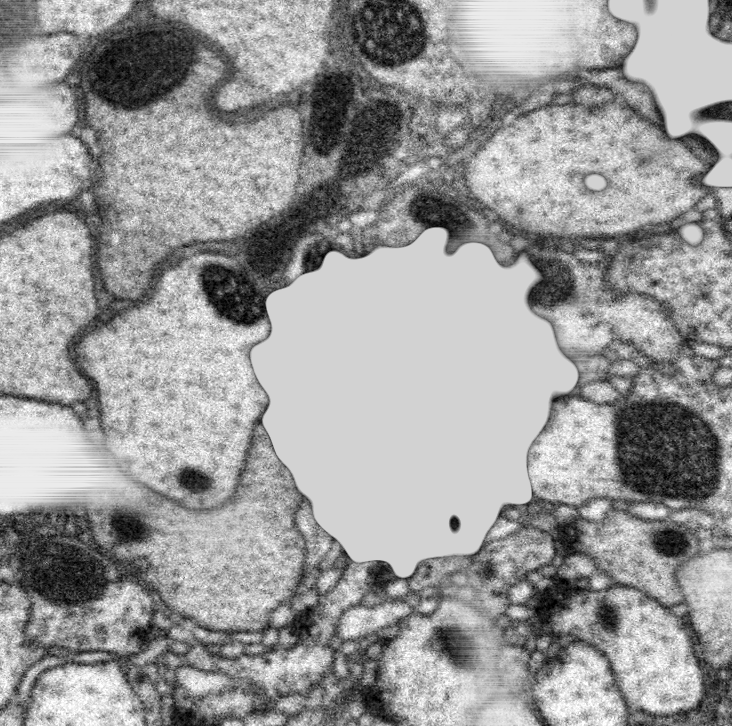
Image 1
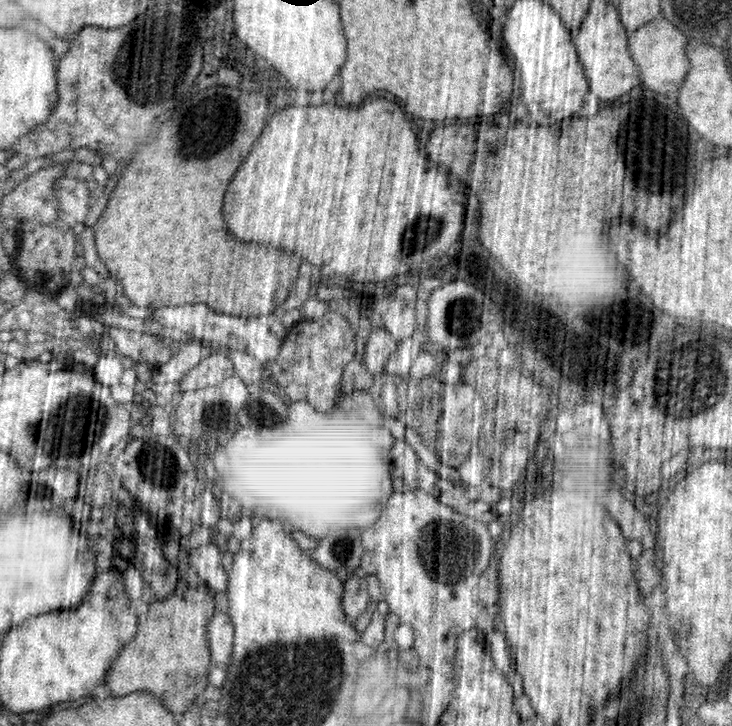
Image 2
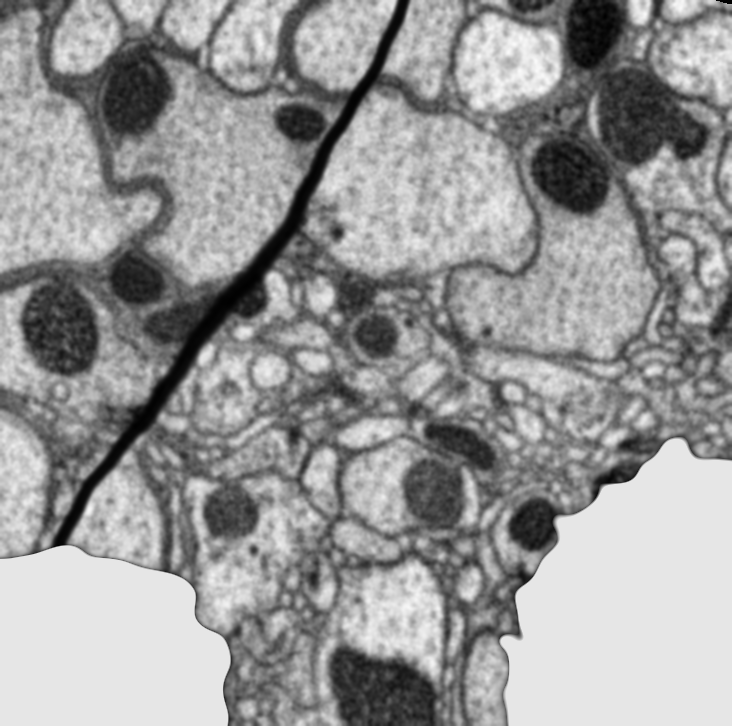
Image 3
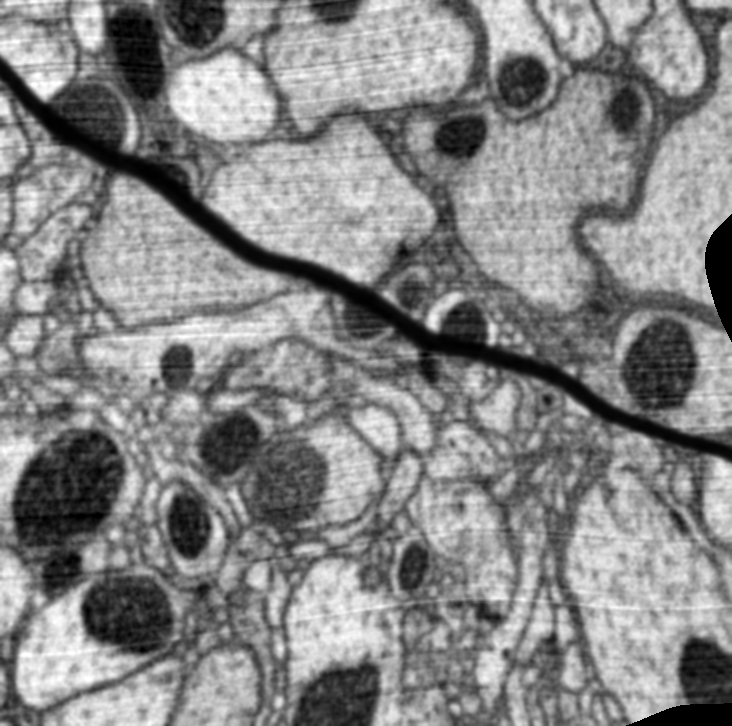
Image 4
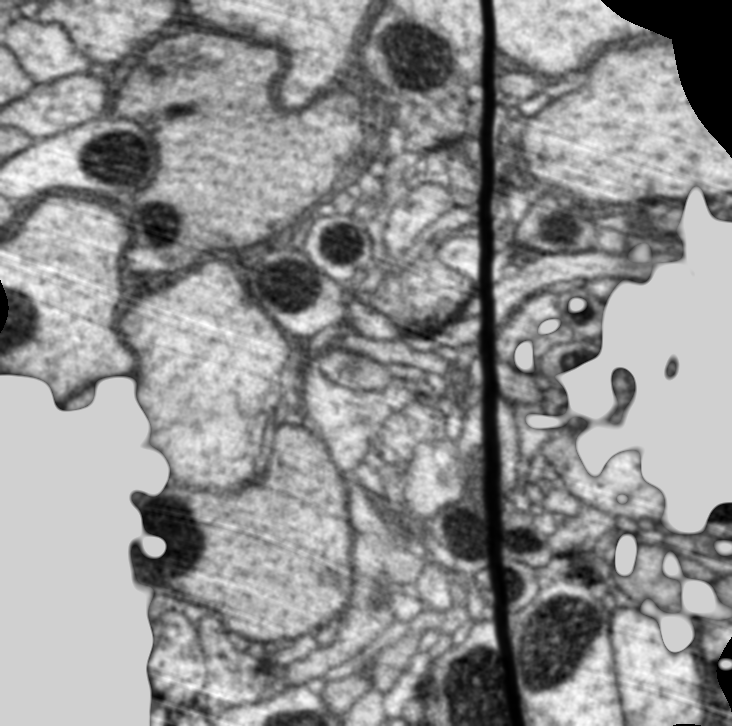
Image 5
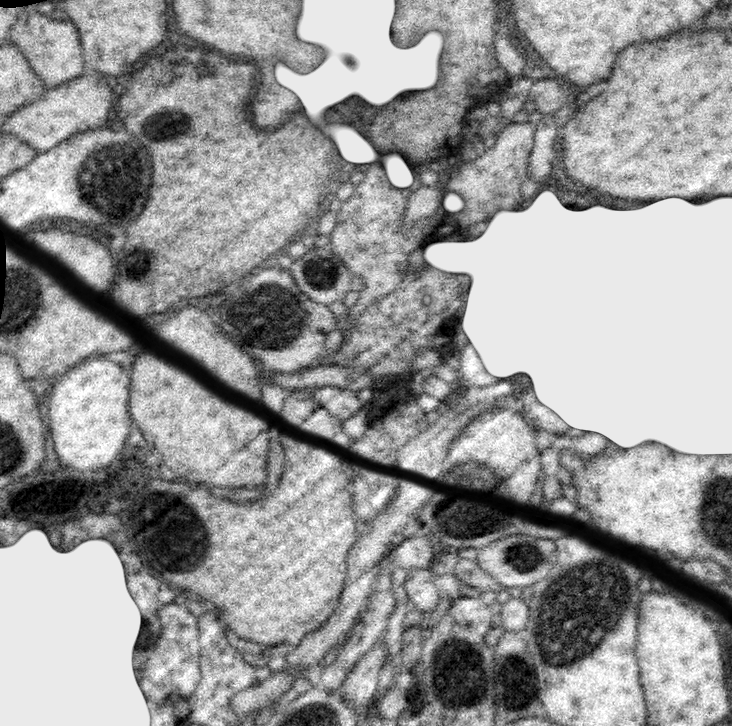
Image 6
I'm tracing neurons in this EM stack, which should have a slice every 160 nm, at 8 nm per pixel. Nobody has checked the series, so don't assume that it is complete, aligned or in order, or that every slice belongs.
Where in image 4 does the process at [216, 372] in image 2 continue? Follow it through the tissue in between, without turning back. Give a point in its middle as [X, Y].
[186, 408]

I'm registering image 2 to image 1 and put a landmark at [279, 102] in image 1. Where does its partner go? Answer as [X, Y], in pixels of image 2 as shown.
[623, 273]

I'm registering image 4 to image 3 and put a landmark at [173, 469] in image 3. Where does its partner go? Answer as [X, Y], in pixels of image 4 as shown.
[549, 461]

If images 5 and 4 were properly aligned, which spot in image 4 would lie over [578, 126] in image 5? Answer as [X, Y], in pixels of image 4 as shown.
[651, 543]

